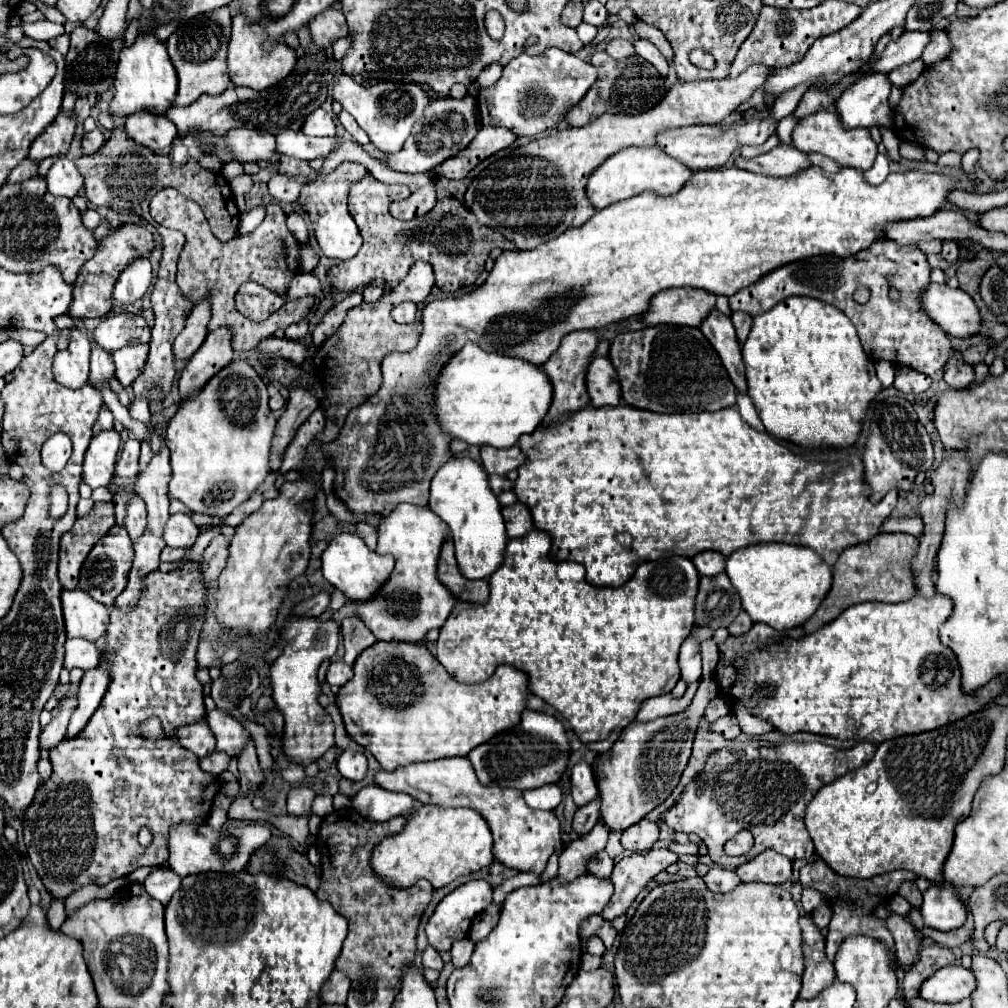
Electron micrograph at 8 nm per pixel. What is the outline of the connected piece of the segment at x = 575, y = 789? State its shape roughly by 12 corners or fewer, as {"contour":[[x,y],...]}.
{"contour":[[583,760],[571,770],[577,806],[597,796],[593,768]]}

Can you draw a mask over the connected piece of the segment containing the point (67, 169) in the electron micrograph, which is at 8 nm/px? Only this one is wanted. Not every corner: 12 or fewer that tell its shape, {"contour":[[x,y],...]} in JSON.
{"contour":[[67,156],[51,166],[45,180],[55,196],[75,198],[83,176]]}

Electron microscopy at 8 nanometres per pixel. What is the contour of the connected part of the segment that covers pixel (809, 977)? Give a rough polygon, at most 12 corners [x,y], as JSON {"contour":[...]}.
{"contour":[[805,914],[803,988],[813,998],[835,980],[825,936]]}

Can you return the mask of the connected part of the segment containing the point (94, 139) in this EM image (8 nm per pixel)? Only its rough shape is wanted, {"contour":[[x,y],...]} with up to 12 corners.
{"contour":[[101,128],[83,136],[83,154],[95,154],[105,144]]}

